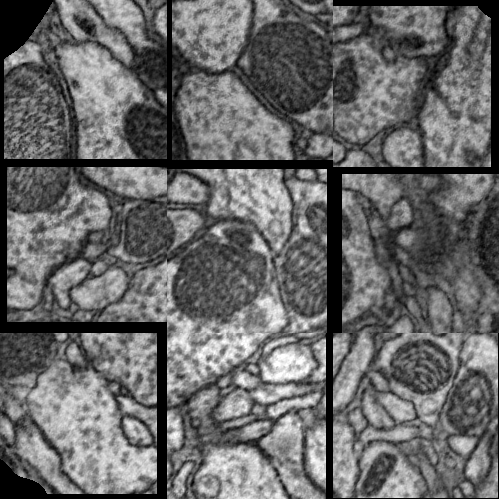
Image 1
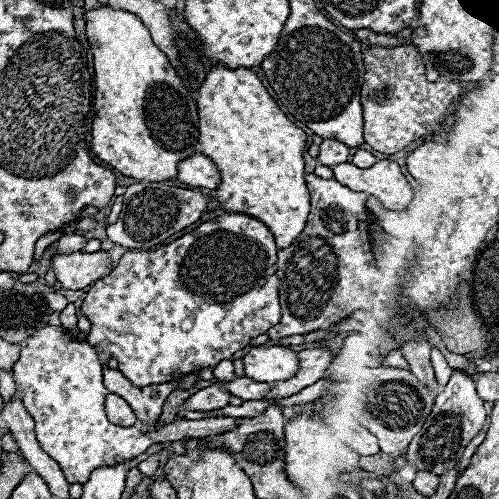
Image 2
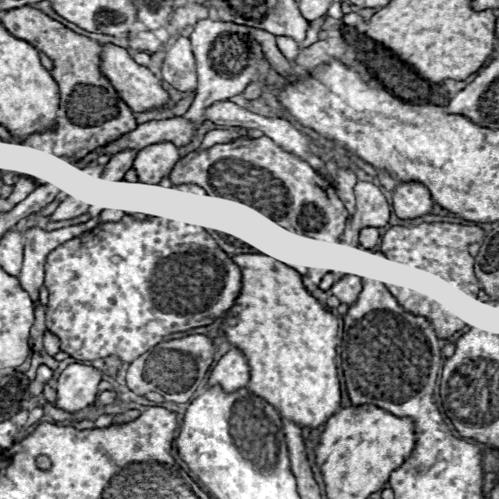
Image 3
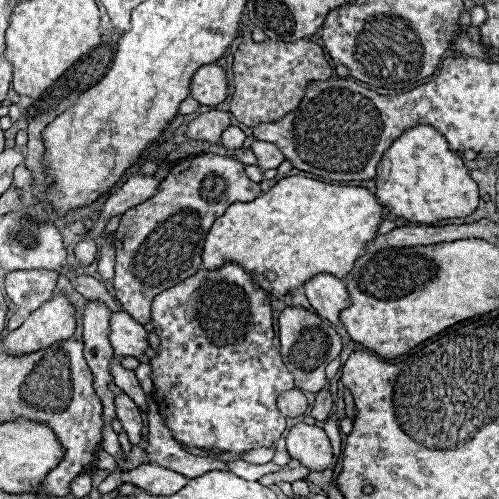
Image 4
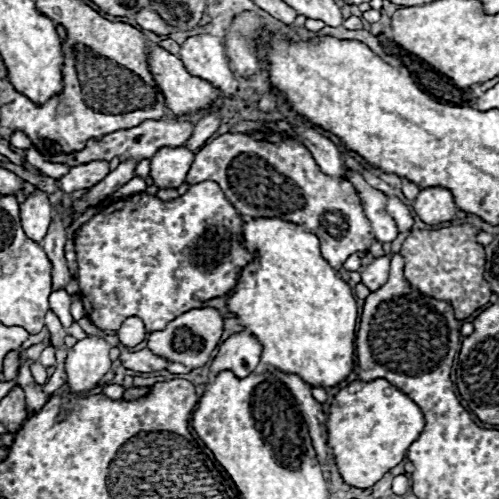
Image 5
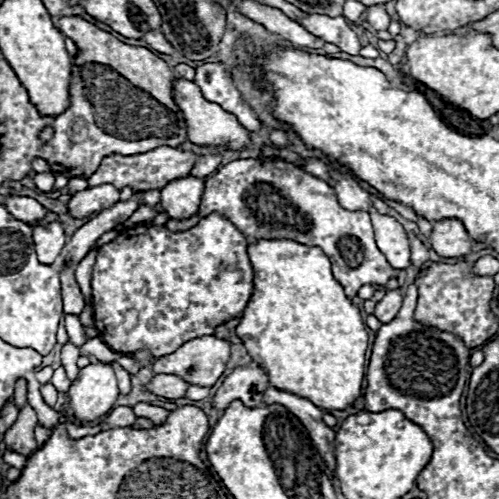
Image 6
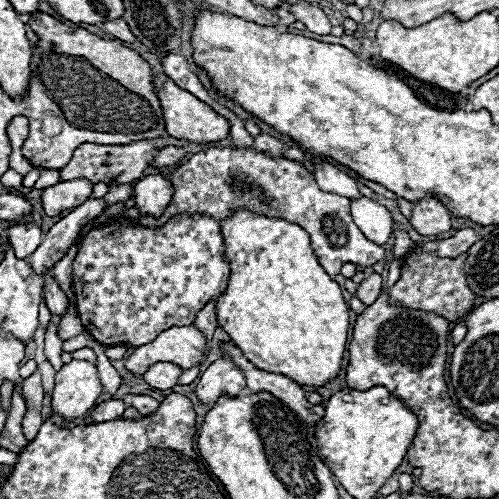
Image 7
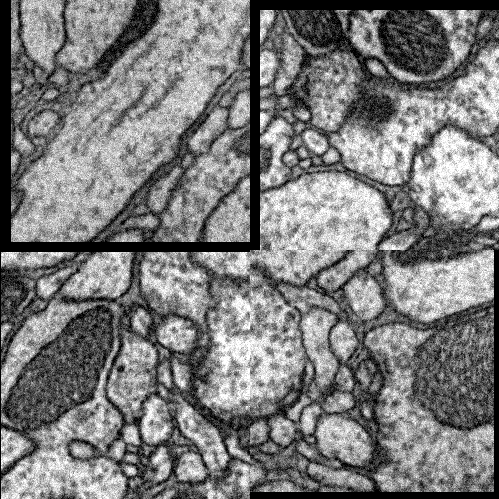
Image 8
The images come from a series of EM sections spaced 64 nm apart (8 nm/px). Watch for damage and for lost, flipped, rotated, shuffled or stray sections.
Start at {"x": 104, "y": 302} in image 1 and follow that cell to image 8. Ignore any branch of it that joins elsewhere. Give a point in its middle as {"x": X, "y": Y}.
{"x": 337, "y": 435}

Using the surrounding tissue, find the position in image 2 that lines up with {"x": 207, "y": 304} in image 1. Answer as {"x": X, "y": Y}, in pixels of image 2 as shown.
{"x": 208, "y": 288}

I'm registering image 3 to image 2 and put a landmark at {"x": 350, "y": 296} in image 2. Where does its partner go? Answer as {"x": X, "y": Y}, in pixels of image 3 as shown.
{"x": 263, "y": 149}

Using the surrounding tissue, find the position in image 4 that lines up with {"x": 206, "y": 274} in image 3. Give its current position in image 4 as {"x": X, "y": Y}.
{"x": 220, "y": 291}

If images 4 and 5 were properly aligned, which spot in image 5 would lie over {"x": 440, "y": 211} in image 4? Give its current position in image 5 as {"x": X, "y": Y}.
{"x": 345, "y": 448}

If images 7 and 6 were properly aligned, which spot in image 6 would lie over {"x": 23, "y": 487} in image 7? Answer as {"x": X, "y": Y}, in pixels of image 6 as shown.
{"x": 30, "y": 491}

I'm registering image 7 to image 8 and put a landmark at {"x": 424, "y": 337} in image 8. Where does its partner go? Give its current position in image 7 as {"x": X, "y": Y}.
{"x": 187, "y": 454}

